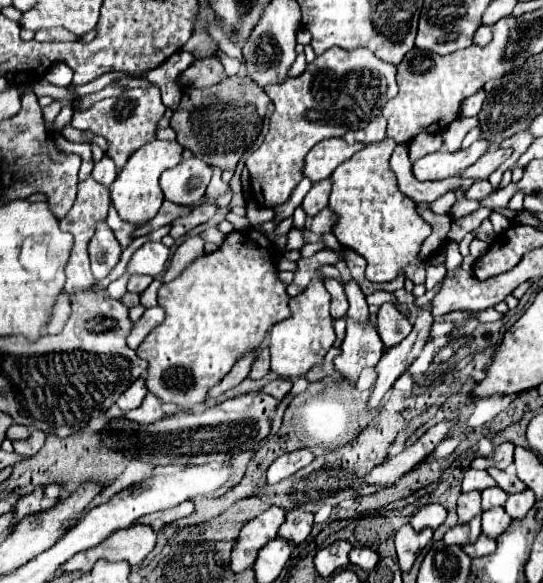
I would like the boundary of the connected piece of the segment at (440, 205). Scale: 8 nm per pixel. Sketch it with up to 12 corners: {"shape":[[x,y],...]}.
{"shape":[[444,195],[430,203],[436,215],[448,215],[456,201],[454,195]]}

